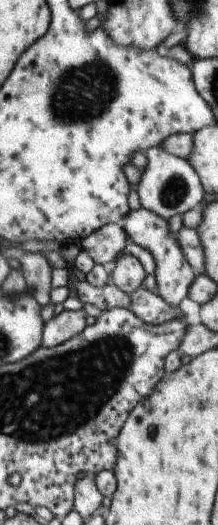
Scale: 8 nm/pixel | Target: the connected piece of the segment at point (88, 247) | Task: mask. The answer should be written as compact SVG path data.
M106 224L87 235L80 241L84 250L95 264L111 265L116 255L125 248L128 237L116 224Z

